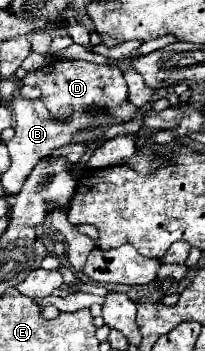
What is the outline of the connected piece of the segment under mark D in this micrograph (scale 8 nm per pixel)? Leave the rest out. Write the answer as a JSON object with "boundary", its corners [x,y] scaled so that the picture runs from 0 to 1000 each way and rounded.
{"boundary":[[[254,171],[215,194],[137,205],[93,231],[107,242],[180,245],[205,256],[195,285],[273,342],[341,342],[361,319],[517,313],[624,291],[624,245],[605,239],[595,199],[566,188],[498,188],[410,171]]]}

